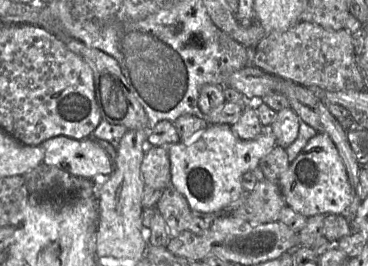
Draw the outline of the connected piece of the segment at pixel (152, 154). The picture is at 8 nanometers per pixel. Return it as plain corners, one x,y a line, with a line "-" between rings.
147,146
141,163
144,184
159,190
171,185
170,159
166,147

